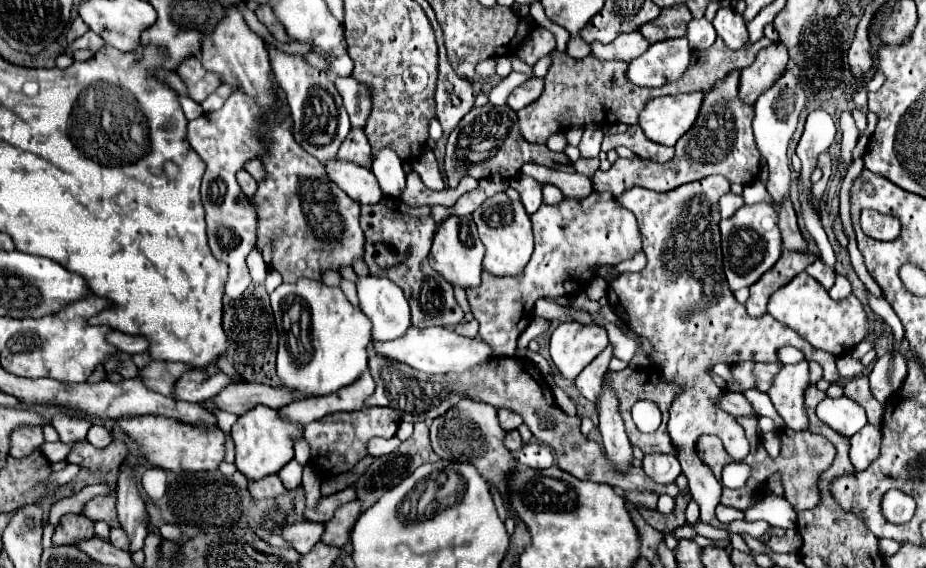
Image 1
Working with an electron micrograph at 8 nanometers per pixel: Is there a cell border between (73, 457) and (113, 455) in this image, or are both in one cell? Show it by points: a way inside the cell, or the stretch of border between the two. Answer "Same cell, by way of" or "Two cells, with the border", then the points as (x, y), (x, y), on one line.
Same cell, by way of (78, 450)

